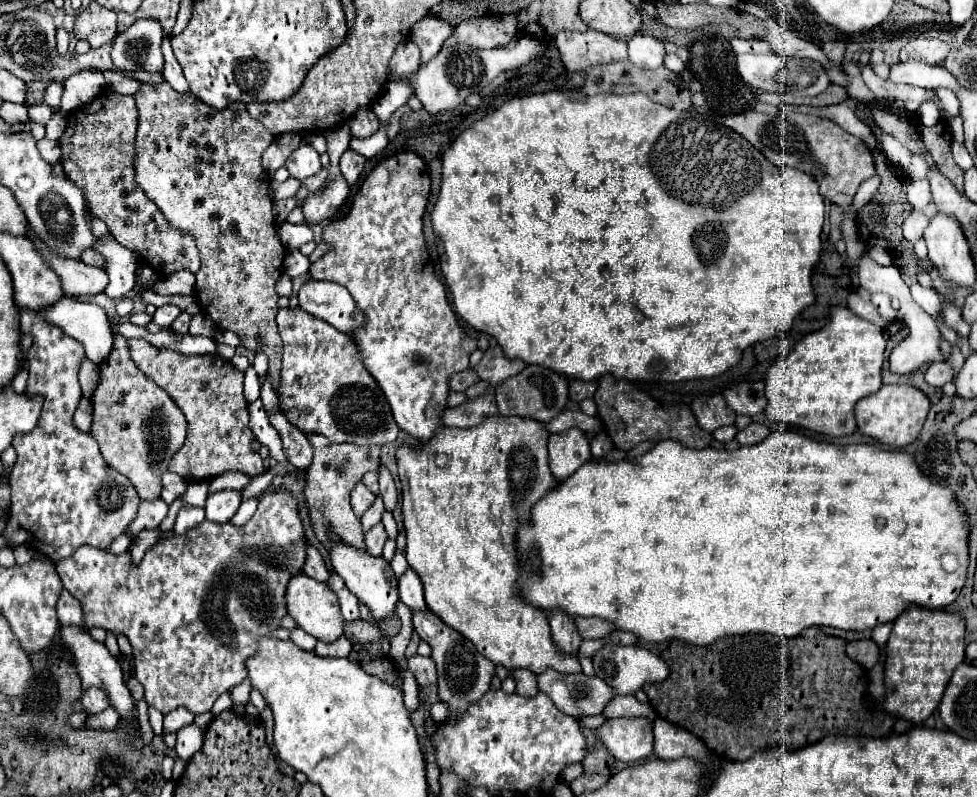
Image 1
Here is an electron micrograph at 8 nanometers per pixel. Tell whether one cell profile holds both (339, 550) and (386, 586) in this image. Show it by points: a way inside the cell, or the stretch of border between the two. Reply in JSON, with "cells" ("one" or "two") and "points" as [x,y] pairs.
{"cells":"one","points":[[349,557],[368,572]]}

